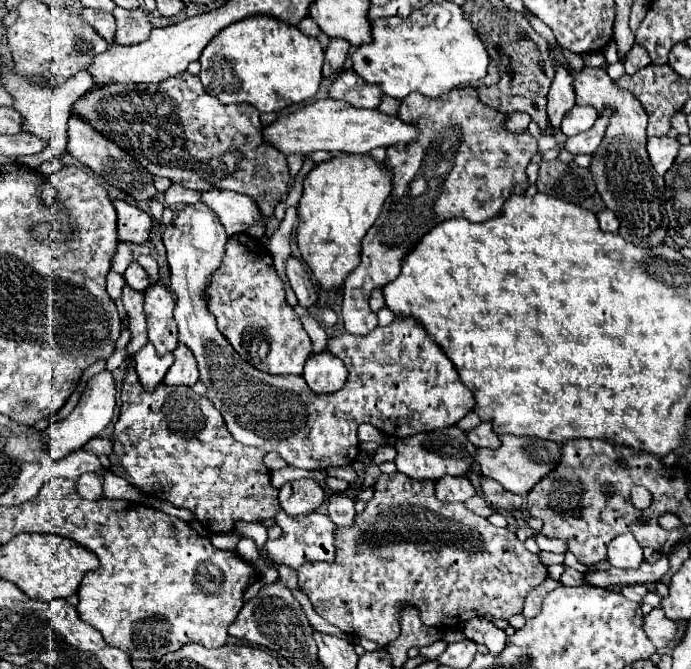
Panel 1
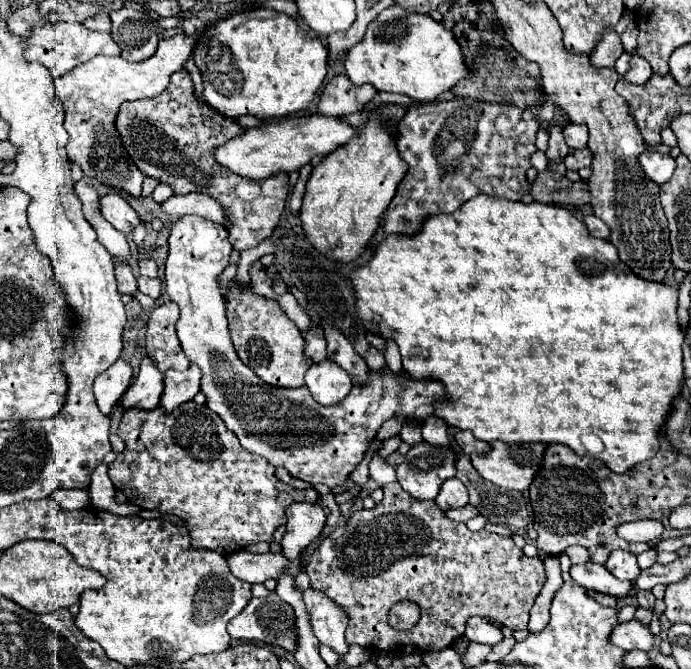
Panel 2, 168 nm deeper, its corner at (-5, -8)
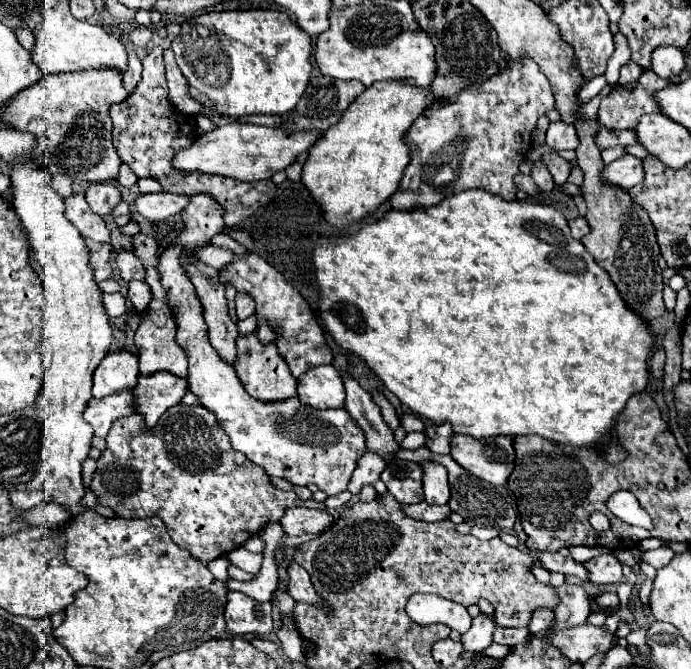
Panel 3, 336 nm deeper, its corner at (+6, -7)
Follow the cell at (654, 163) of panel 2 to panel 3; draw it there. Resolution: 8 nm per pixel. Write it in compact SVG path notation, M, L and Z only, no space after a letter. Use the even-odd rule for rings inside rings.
M622 155L620 159L612 161L604 169L604 179L608 183L616 183L624 189L632 189L634 185L640 183L640 179L644 179L642 159L638 159L634 155Z

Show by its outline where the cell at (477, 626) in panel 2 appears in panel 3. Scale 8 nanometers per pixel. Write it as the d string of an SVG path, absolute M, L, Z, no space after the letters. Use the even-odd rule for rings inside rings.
M412 595L406 605L406 613L420 625L444 623L458 633L466 633L472 625L472 617L464 605L440 599L438 595Z

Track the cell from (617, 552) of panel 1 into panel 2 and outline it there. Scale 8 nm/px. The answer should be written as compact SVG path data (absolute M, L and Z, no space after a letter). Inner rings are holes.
M623 550L611 552L609 560L605 562L605 568L619 580L629 580L629 582L633 582L641 572L637 566L637 558L631 552L623 552Z

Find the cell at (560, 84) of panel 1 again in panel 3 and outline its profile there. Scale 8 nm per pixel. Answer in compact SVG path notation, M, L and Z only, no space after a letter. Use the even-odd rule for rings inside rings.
M540 157L538 161L534 161L530 175L532 175L532 179L536 181L536 185L538 185L544 193L548 193L548 191L554 189L554 179L552 179L548 167L544 165L544 159L542 159L542 157Z

